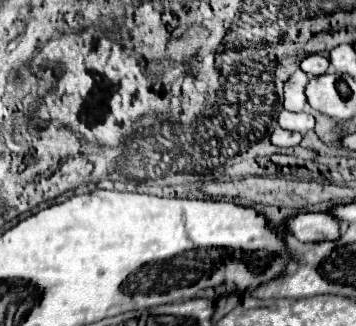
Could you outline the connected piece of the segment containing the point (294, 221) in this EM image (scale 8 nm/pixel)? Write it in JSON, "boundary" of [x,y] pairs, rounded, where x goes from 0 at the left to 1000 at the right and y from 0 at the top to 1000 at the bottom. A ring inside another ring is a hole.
{"boundary":[[[831,656],[803,669],[798,693],[843,742],[944,736],[955,724],[955,681],[927,656]]]}

